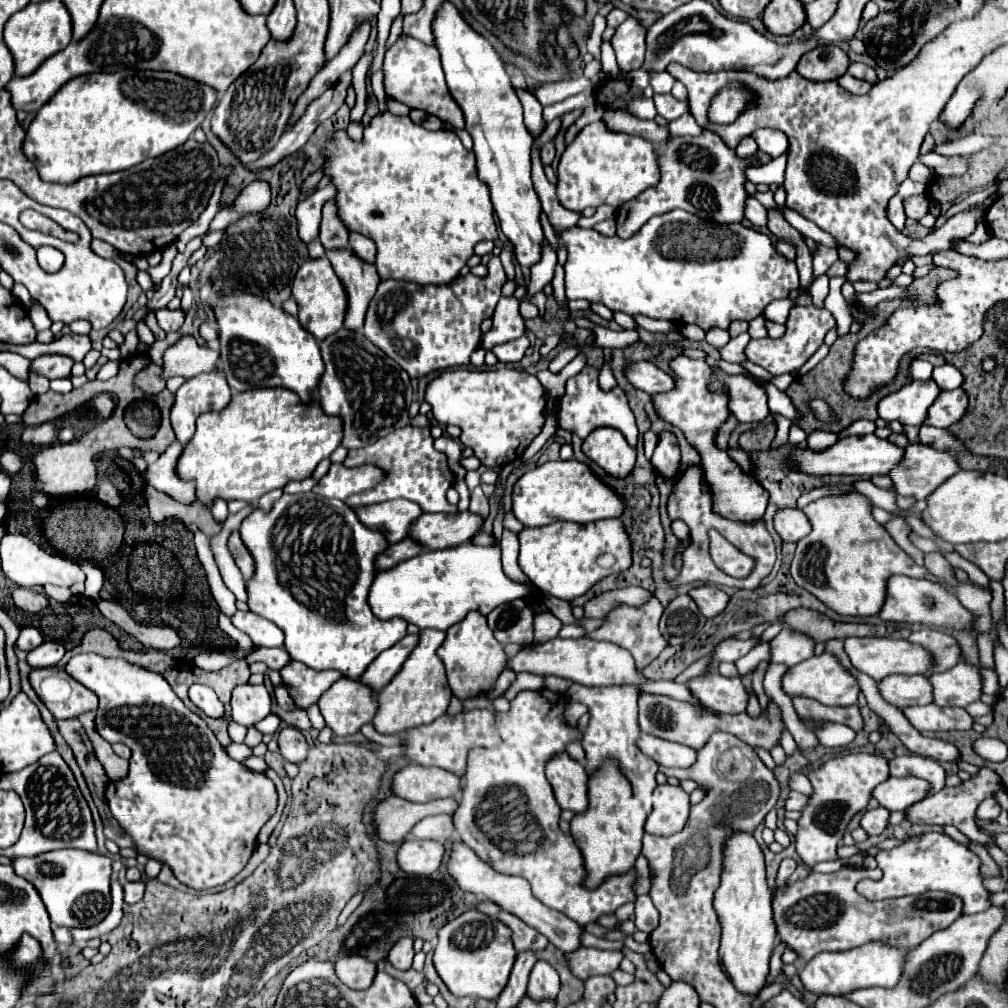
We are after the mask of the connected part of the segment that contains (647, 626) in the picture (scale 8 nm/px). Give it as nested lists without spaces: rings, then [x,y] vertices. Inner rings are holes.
[[[651,596],[649,602],[645,602],[639,608],[631,608],[631,606],[621,604],[621,606],[615,606],[603,618],[603,626],[601,628],[597,628],[595,632],[591,632],[587,636],[593,638],[593,640],[607,640],[607,642],[613,642],[617,646],[623,646],[625,650],[629,650],[633,654],[635,664],[641,670],[649,662],[653,662],[661,654],[661,650],[667,646],[667,640],[659,632],[659,618],[661,618],[661,614],[663,614],[663,606],[661,606],[661,602],[655,596]]]

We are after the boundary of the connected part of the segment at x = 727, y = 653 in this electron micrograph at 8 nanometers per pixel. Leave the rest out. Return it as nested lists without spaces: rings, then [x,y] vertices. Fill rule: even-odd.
[[[755,636],[751,642],[737,642],[735,638],[727,638],[715,648],[715,658],[713,658],[713,668],[717,668],[721,662],[735,662],[741,656],[745,656],[749,650],[753,650],[761,640]]]

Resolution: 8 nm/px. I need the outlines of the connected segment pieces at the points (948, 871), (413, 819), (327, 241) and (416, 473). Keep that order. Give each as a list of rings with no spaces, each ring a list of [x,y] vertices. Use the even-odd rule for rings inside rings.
[[[925,832],[919,836],[909,836],[905,842],[901,842],[899,846],[891,848],[891,850],[883,850],[877,854],[877,862],[879,868],[883,870],[883,878],[873,882],[873,880],[863,880],[859,882],[857,890],[865,896],[865,898],[893,898],[908,895],[919,895],[931,890],[940,890],[950,892],[954,890],[954,895],[961,896],[963,900],[963,914],[975,914],[975,912],[983,912],[991,906],[989,902],[989,892],[983,886],[983,876],[979,872],[981,868],[981,860],[979,856],[975,856],[965,844],[953,840],[947,834],[939,834],[939,832]]]
[[[397,796],[387,798],[375,810],[377,836],[387,842],[401,842],[413,830],[413,826],[425,816],[453,814],[457,806],[459,806],[459,800],[455,798],[431,800],[425,804],[415,804]]]
[[[327,200],[323,206],[323,222],[319,240],[325,248],[343,248],[347,246],[349,230],[345,230],[345,224],[341,224],[341,218],[337,218],[337,204],[333,200]]]
[[[409,424],[405,428],[399,428],[387,434],[375,444],[349,450],[345,466],[359,466],[359,464],[375,464],[379,468],[385,468],[387,476],[373,490],[347,498],[345,504],[351,508],[379,504],[379,502],[395,500],[395,498],[407,498],[411,502],[417,502],[423,508],[423,512],[447,512],[447,514],[457,512],[457,506],[451,506],[445,498],[445,492],[455,482],[455,476],[447,466],[447,456],[433,448],[433,438],[429,434],[429,428],[419,428],[419,426]]]

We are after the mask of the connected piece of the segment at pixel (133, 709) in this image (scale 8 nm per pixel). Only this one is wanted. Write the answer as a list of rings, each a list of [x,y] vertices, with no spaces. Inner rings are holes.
[[[77,654],[67,662],[65,670],[99,696],[99,734],[107,742],[127,744],[133,752],[127,778],[107,786],[107,800],[119,826],[135,840],[135,850],[147,858],[169,864],[175,878],[195,890],[215,888],[237,876],[257,846],[259,830],[275,814],[275,784],[265,774],[253,772],[245,764],[233,760],[215,734],[207,730],[207,726],[203,728],[203,720],[177,698],[161,674],[149,672],[121,658],[101,658],[97,654]]]

